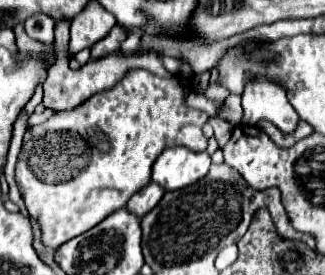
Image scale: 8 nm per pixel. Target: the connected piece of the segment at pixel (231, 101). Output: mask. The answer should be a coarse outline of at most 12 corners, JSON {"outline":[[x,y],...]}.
{"outline":[[230,94],[218,118],[235,127],[241,123],[241,96]]}

